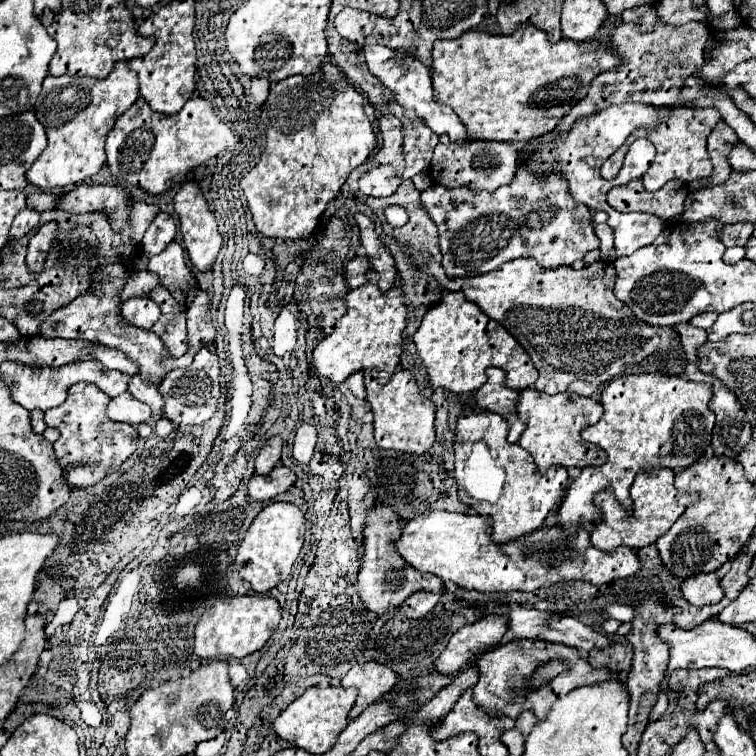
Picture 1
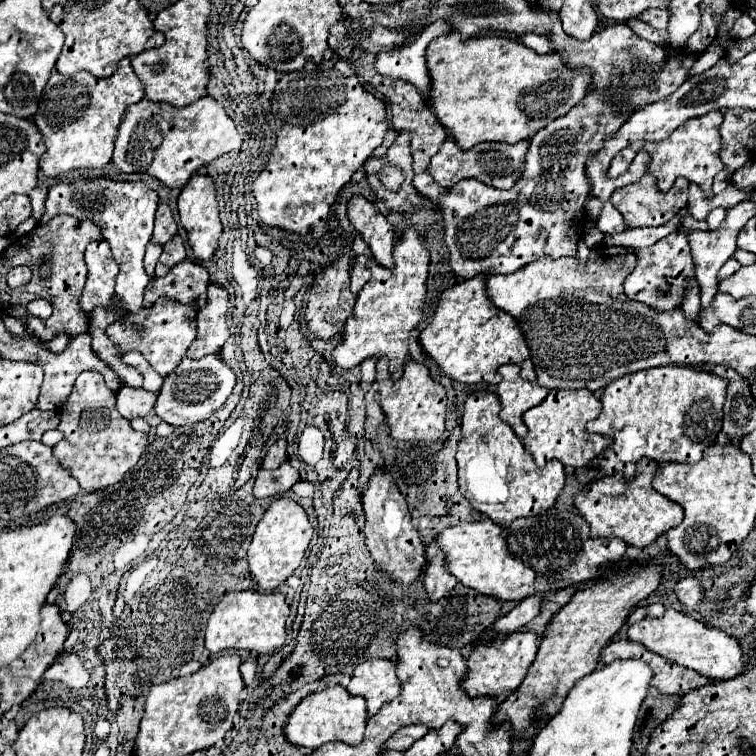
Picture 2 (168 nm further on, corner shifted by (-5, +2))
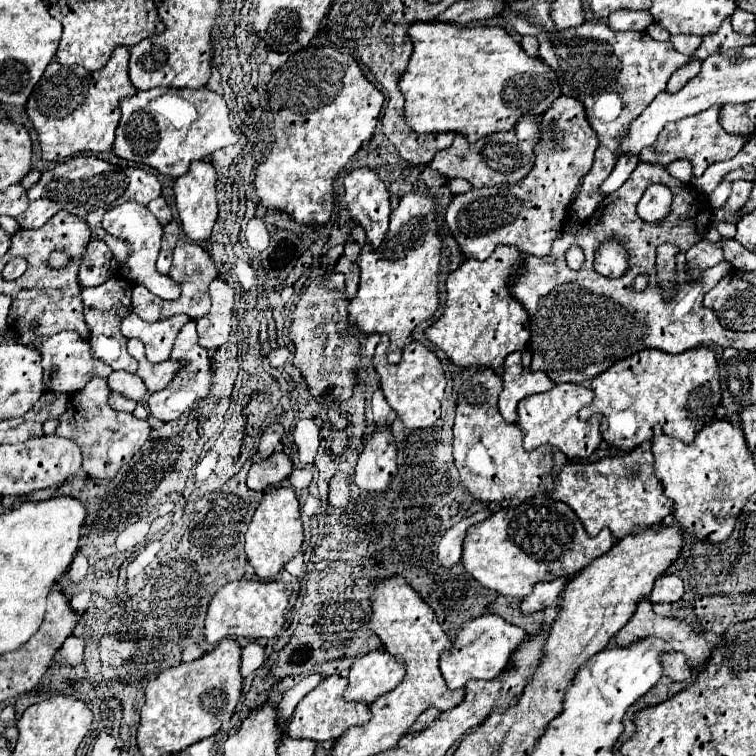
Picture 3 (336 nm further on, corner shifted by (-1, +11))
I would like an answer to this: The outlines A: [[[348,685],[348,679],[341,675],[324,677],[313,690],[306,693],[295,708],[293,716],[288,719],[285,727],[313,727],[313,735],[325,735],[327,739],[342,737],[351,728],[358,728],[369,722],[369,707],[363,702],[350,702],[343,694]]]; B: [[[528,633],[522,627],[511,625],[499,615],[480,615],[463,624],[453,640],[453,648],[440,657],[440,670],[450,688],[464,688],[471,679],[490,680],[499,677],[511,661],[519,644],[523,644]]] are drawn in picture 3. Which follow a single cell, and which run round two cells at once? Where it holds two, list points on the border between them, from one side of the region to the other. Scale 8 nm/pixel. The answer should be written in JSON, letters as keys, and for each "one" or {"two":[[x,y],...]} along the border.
{"A":"one","B":"one"}

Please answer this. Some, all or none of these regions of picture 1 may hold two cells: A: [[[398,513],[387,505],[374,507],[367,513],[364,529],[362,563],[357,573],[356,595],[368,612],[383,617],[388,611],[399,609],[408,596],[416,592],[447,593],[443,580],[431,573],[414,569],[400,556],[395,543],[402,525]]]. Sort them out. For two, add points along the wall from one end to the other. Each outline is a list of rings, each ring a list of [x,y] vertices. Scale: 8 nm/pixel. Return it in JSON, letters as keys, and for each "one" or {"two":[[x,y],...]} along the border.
{"A":"one"}

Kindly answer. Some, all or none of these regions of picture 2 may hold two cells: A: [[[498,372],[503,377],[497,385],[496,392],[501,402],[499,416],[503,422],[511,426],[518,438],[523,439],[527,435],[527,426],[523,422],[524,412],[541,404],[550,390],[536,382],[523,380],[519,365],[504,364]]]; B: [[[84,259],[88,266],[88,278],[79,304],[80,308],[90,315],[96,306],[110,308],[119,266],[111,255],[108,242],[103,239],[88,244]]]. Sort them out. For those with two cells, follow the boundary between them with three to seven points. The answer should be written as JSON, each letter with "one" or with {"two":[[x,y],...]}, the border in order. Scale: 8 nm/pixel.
{"A":"one","B":"one"}

